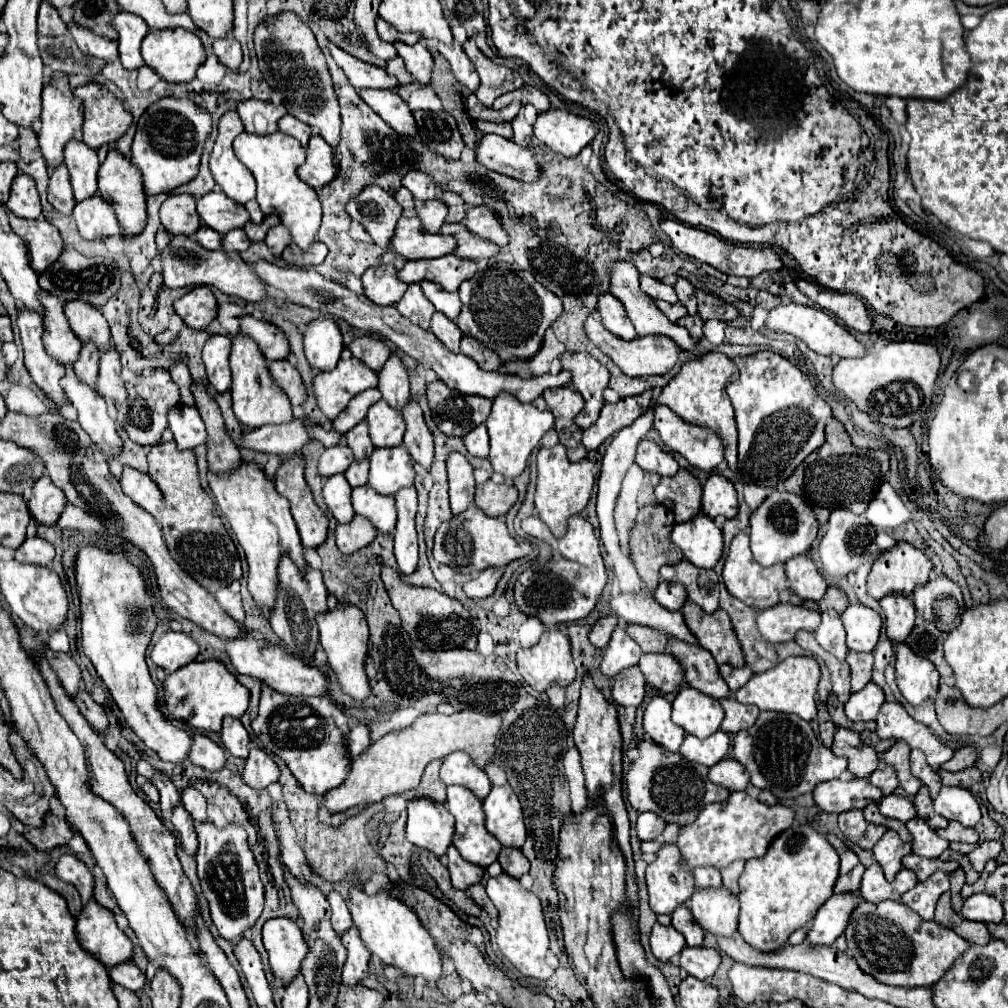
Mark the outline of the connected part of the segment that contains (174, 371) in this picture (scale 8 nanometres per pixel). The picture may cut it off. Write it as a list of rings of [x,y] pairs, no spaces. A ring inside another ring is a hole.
[[[178,360],[174,362],[174,364],[170,364],[170,368],[168,368],[168,372],[170,372],[170,376],[172,376],[172,380],[178,384],[178,388],[180,388],[180,396],[182,396],[182,404],[186,404],[186,406],[194,406],[194,398],[192,398],[192,392],[190,392],[190,372],[188,372],[188,368],[186,368],[186,364],[180,364]]]

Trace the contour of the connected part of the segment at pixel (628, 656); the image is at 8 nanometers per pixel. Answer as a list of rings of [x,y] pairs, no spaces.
[[[620,622],[616,630],[612,632],[612,640],[606,646],[604,660],[602,660],[602,672],[608,678],[614,678],[622,668],[630,668],[638,664],[638,658],[642,656],[642,650],[630,636],[626,636],[626,622]]]

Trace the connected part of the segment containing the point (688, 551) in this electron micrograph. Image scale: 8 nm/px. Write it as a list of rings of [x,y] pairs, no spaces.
[[[698,514],[672,530],[672,542],[684,552],[684,558],[698,568],[714,568],[724,550],[722,530],[706,514]]]

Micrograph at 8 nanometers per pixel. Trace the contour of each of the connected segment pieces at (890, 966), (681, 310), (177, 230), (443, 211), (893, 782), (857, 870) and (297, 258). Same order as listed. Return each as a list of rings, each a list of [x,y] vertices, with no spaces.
[[[862,900],[852,912],[844,934],[848,940],[848,954],[856,958],[866,974],[872,974],[884,984],[906,988],[936,984],[970,946],[970,942],[954,930],[936,920],[922,920],[906,904],[894,900],[878,904]]]
[[[656,300],[656,306],[666,314],[666,318],[668,318],[670,322],[676,322],[678,318],[682,318],[682,316],[688,314],[686,308],[684,308],[680,302],[676,302],[676,304],[668,304],[668,302],[664,302],[664,300]]]
[[[172,194],[160,208],[162,226],[170,234],[186,234],[192,236],[200,228],[196,200],[186,194]]]
[[[416,200],[416,214],[420,216],[426,232],[438,232],[444,224],[448,208],[442,200]]]
[[[886,764],[886,766],[882,766],[882,768],[876,768],[876,770],[872,772],[872,776],[870,776],[870,782],[872,782],[874,786],[882,788],[884,796],[892,794],[892,792],[896,790],[896,786],[898,786],[896,772],[894,772],[894,768],[890,768],[888,764]]]
[[[856,864],[854,870],[848,872],[846,876],[838,876],[834,892],[858,892],[860,880],[862,880],[862,872],[864,872],[864,866]]]
[[[314,242],[308,250],[298,248],[296,244],[288,244],[282,252],[282,258],[292,266],[310,268],[310,266],[320,264],[326,258],[326,254],[328,254],[328,250],[326,250],[326,244],[322,244],[322,242]]]

